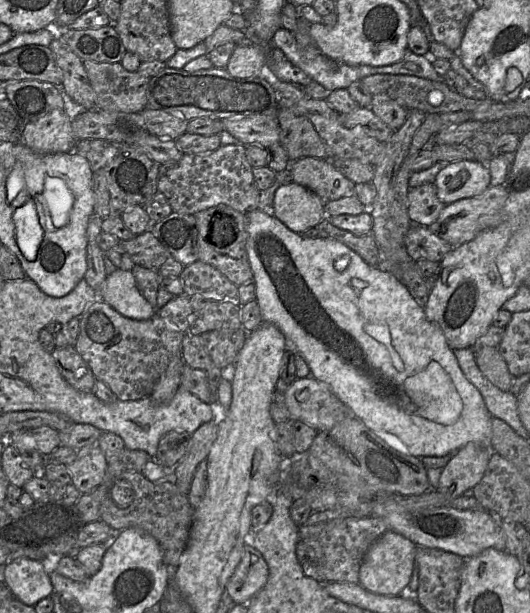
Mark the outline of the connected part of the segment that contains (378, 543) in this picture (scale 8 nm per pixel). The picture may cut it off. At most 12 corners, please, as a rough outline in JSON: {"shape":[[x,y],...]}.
{"shape":[[385,531],[366,552],[359,584],[398,596],[418,546]]}

